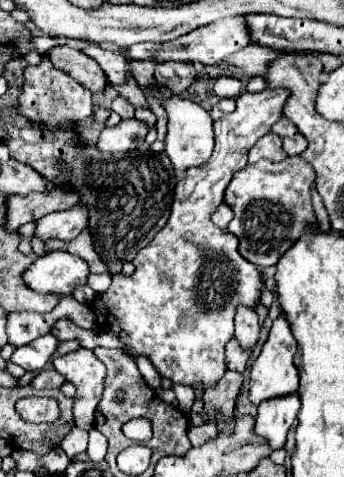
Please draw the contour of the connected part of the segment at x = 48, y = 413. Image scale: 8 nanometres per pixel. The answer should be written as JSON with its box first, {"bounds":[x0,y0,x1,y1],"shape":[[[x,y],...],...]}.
{"bounds":[16,397,60,423],"shape":[[[24,397],[16,403],[16,411],[28,423],[54,423],[60,417],[56,399],[48,397]]]}

